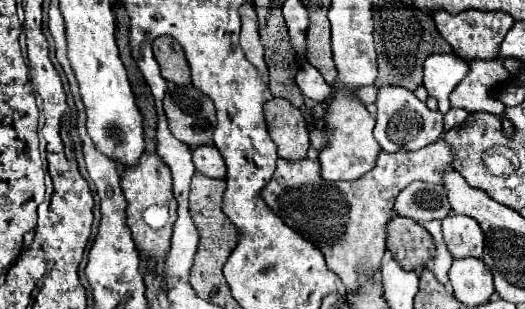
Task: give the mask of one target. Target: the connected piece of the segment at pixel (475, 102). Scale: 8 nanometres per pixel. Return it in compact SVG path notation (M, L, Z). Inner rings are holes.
M479 59L469 63L469 67L471 67L469 75L449 96L451 107L503 115L505 105L489 95L489 91L495 85L509 79L509 71L503 67L503 59L491 59L491 61Z

